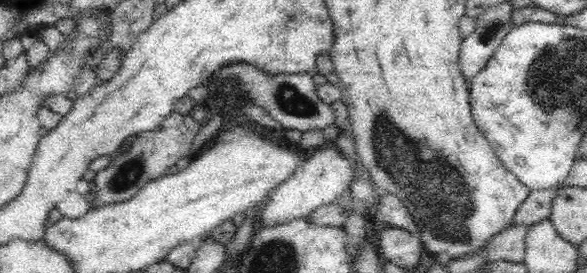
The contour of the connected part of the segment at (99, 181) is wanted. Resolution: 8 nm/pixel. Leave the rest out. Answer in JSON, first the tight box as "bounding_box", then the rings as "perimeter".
{"bounding_box":[89,111,202,207],"perimeter":[[[173,111],[154,129],[136,134],[130,146],[123,152],[118,151],[111,156],[108,167],[89,176],[96,182],[96,194],[98,194],[94,199],[96,207],[120,203],[134,197],[145,183],[163,176],[166,169],[176,165],[180,158],[191,157],[190,149],[201,127],[202,122],[194,119],[190,114]]]}

